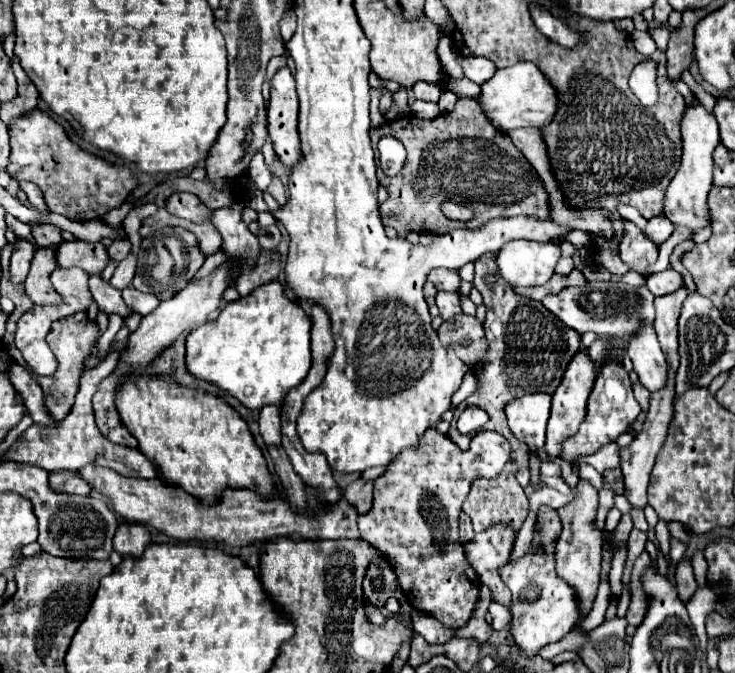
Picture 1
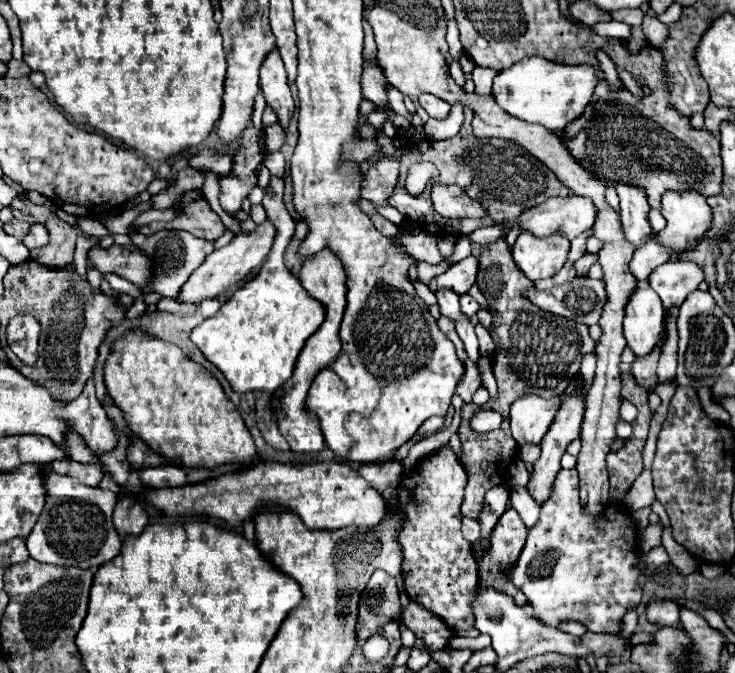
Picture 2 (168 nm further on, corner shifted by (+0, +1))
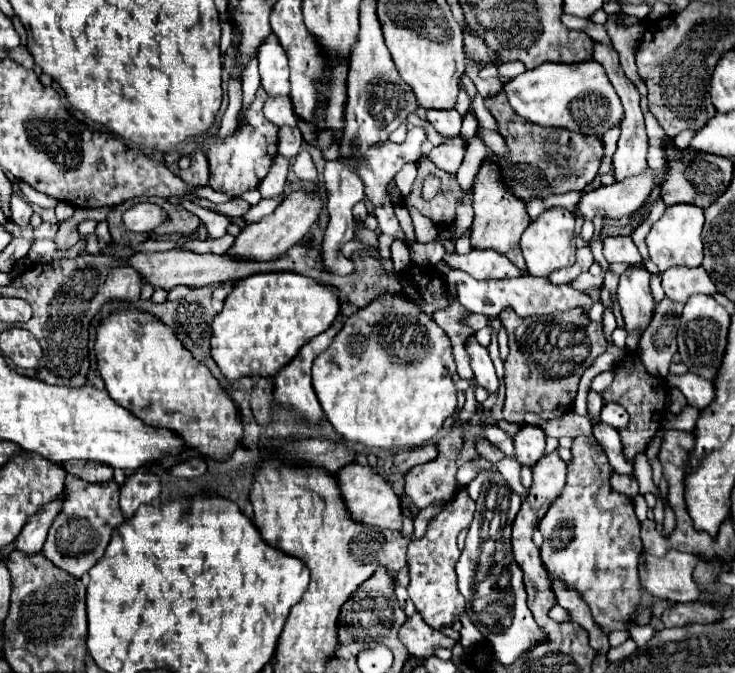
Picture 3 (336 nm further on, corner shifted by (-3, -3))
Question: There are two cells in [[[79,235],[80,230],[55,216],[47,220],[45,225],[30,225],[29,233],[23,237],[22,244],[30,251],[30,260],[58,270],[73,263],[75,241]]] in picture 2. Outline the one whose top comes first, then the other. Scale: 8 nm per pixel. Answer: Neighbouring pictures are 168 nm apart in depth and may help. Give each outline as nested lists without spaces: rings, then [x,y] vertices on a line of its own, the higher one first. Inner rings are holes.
[[[56,216],[47,220],[45,226],[49,232],[49,244],[30,250],[30,260],[35,260],[50,269],[67,268],[73,263],[75,241],[80,235],[80,230],[69,226],[67,222]]]
[[[34,223],[30,225],[27,236],[23,237],[22,244],[30,251],[49,244],[49,240],[49,232],[46,226],[41,223]]]

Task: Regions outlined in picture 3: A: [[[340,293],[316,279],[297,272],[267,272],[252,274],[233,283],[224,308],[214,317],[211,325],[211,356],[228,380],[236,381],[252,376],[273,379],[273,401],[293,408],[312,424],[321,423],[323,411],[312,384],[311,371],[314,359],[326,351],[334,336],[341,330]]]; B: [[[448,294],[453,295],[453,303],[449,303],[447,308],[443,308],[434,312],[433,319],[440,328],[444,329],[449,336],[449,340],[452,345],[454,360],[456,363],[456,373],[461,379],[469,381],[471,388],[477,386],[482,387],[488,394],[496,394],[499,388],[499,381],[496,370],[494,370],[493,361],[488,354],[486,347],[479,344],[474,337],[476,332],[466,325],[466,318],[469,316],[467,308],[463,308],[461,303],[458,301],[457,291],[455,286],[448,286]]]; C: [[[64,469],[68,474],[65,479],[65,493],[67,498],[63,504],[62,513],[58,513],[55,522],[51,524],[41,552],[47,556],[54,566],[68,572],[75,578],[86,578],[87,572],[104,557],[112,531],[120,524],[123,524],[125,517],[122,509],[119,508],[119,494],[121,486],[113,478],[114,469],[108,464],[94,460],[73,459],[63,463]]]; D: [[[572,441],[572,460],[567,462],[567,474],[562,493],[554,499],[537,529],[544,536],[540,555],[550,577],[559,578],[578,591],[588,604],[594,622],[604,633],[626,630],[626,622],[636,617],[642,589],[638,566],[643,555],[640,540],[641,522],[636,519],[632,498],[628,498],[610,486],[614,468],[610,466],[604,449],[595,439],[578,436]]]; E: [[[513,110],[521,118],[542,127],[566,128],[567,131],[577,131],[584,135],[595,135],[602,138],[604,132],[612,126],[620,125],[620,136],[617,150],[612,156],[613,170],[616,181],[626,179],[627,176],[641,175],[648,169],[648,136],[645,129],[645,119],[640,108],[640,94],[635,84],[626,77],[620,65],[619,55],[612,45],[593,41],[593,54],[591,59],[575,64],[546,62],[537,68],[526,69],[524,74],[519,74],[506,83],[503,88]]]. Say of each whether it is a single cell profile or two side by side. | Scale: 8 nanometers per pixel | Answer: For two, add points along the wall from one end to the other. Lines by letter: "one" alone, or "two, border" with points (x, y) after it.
A: two, border (340, 317), (329, 328), (310, 339), (272, 378)
B: two, border (473, 337), (466, 342), (465, 349), (470, 359), (470, 370), (478, 385)
C: two, border (68, 474), (77, 475), (86, 481), (105, 481), (111, 479)
D: one
E: two, border (591, 59), (595, 59), (605, 69), (609, 82), (617, 93), (624, 110), (620, 125)

